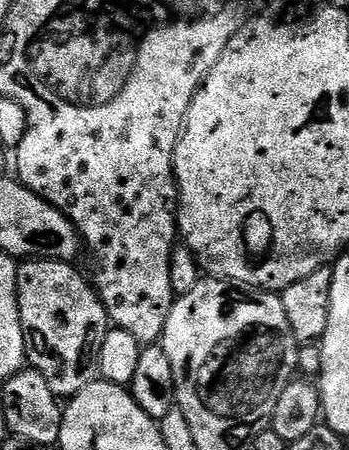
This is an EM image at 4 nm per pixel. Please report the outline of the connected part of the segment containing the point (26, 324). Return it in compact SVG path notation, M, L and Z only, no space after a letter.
M27 260L18 264L18 273L16 274L18 313L20 314L22 333L24 334L24 342L26 343L26 364L36 369L42 375L44 382L48 382L48 390L52 390L52 394L59 398L69 398L76 395L80 390L84 390L84 386L88 386L95 379L98 371L98 351L102 345L102 339L106 337L108 331L108 321L106 311L102 305L102 299L94 291L93 283L87 277L85 280L74 267L75 265L73 263L64 260Z

